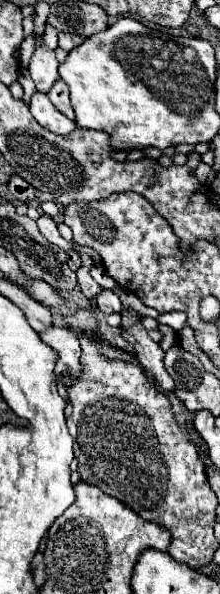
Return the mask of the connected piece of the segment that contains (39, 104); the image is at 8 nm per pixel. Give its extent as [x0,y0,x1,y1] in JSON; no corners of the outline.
[30,91,76,133]

